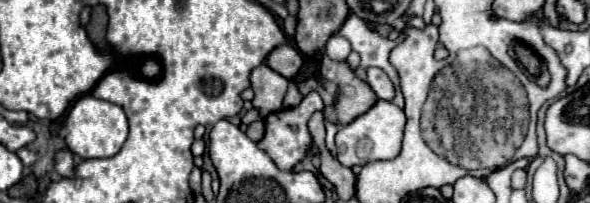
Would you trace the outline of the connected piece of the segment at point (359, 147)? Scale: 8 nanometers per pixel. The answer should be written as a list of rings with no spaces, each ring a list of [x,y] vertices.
[[[377,101],[367,113],[359,115],[351,123],[339,127],[335,135],[337,145],[337,161],[345,167],[367,165],[379,159],[395,159],[401,153],[401,139],[405,127],[405,113],[391,101]]]

